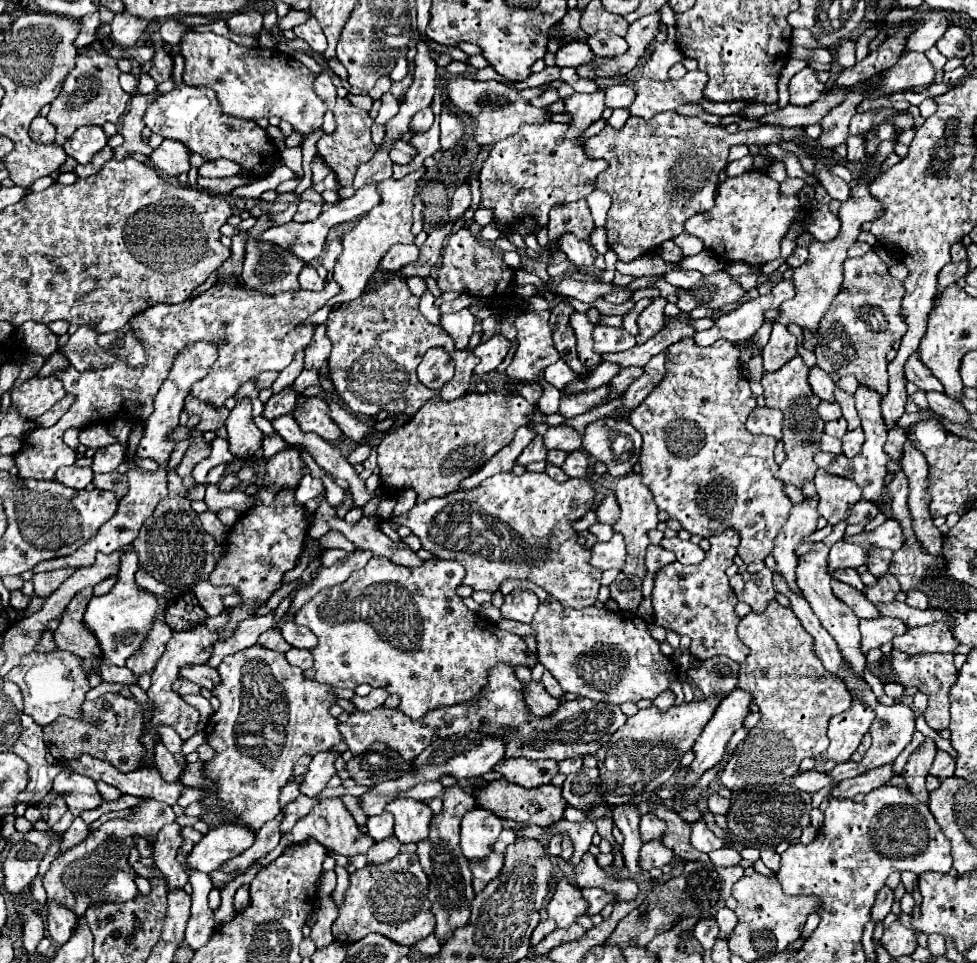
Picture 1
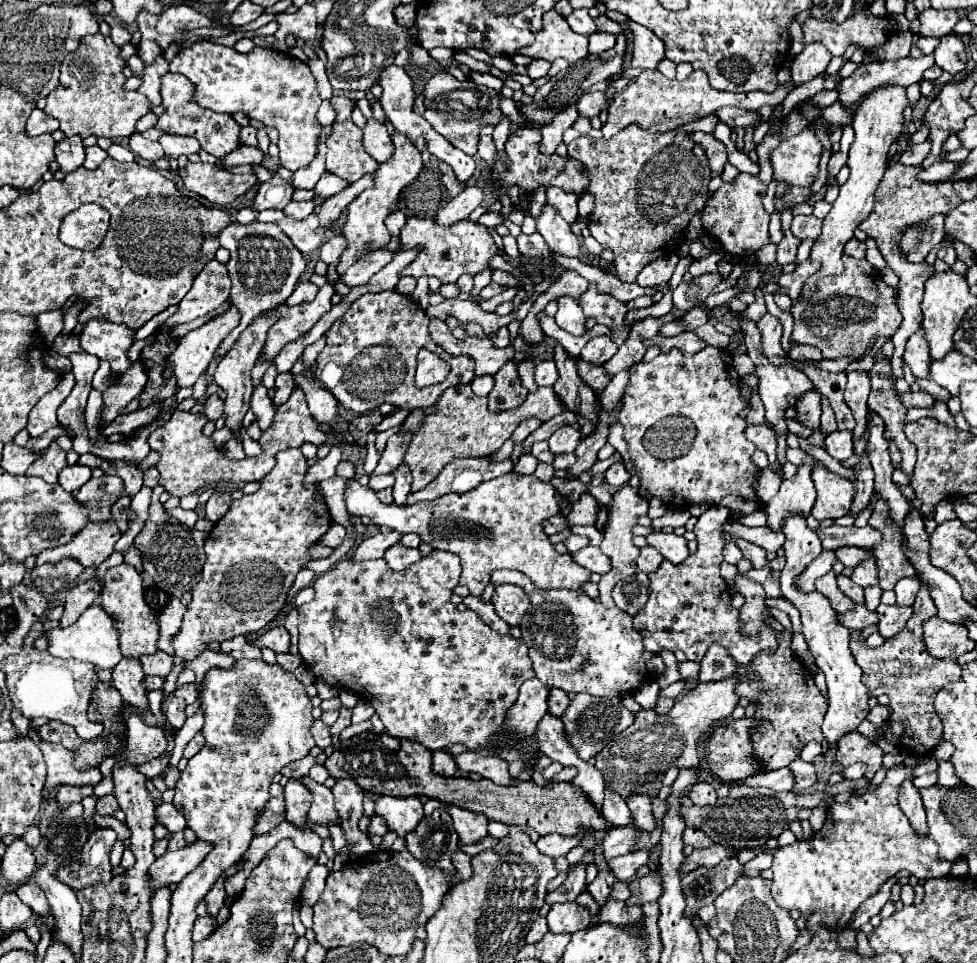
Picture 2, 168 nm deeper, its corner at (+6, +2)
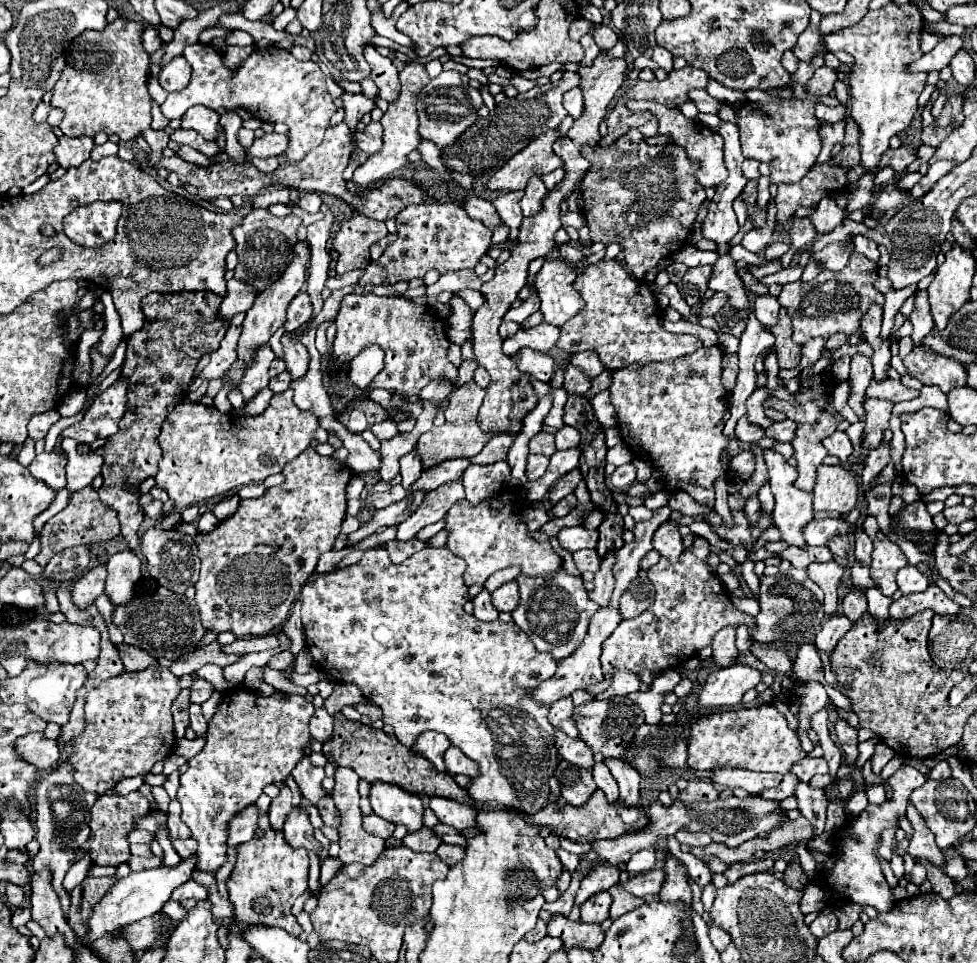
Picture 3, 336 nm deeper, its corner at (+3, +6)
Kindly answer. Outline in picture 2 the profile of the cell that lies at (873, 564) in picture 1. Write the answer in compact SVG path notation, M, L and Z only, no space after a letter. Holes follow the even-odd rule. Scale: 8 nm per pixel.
M844 546L844 548L838 548L834 554L836 554L838 562L842 562L842 564L848 566L848 568L854 568L854 566L860 564L862 560L866 560L868 550L856 548L856 546Z

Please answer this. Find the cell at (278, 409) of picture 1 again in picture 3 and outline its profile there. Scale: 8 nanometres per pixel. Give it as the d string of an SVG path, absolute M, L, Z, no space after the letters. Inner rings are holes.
M285 370L285 372L281 372L279 376L271 378L269 388L271 388L275 394L281 394L281 392L285 392L285 390L289 388L289 384L291 384L291 374Z

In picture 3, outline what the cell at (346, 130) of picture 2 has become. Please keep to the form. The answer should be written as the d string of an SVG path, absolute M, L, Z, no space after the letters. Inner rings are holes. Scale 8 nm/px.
M347 92L341 96L341 100L343 100L343 108L345 108L345 120L343 122L355 134L357 132L357 124L363 118L363 114L373 110L373 100L363 96L363 94L347 94Z

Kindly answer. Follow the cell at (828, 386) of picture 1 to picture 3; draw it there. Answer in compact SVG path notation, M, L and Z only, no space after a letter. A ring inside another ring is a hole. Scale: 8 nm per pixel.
M783 420L783 422L777 422L777 424L769 426L767 436L775 438L775 440L781 440L781 442L791 442L793 440L793 430L797 430L797 422Z

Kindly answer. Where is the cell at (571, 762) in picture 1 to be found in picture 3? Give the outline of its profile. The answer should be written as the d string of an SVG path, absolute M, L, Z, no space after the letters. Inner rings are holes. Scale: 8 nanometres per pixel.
M565 760L557 766L555 776L557 776L559 784L561 784L563 798L573 806L585 804L589 794L597 788L589 770L577 768L577 766L573 766L573 764L565 762Z

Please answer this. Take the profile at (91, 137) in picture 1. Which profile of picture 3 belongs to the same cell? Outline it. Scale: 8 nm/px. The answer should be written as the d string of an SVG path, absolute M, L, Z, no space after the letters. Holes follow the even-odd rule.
M61 136L59 144L55 146L55 156L57 156L57 164L63 168L71 168L71 166L79 166L89 158L89 152L93 148L93 138L89 136L79 136L79 138L69 138L69 136Z

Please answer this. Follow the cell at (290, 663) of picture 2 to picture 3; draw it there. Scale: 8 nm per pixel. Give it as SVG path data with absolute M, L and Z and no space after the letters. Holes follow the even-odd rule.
M283 650L279 654L275 654L271 660L269 660L269 666L275 668L275 670L285 670L287 666L293 664L293 654L289 650Z

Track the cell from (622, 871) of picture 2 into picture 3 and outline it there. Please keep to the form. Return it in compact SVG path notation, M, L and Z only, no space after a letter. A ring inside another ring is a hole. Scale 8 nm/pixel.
M599 862L595 866L595 870L591 870L583 880L581 880L581 888L577 890L575 896L575 904L583 904L587 898L591 898L595 892L601 890L609 890L613 884L619 882L619 868L617 866L605 866L603 862Z

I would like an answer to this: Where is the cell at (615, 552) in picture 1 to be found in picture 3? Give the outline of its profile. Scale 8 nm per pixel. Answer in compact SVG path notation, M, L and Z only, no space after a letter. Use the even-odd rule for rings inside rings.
M577 550L573 552L573 560L579 568L579 572L597 572L601 566L601 556L597 554L597 550Z

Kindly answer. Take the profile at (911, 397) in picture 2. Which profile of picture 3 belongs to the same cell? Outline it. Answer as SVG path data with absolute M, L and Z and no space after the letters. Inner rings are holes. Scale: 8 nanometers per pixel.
M883 380L883 382L871 382L867 388L867 398L885 398L891 402L903 402L903 400L913 400L919 396L919 390L903 386L899 380Z

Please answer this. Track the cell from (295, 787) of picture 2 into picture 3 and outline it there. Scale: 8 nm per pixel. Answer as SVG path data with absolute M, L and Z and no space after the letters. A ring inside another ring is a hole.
M301 806L293 808L287 814L283 834L285 834L285 840L295 848L301 846L301 848L307 848L313 852L319 852L319 848L321 848L321 844L313 838L313 826L309 822L309 812L303 810Z

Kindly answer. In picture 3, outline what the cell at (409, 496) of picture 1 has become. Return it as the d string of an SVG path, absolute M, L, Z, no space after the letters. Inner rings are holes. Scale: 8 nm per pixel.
M413 450L401 458L401 478L403 478L401 486L409 490L419 480L419 476L421 476L421 462L417 452Z

